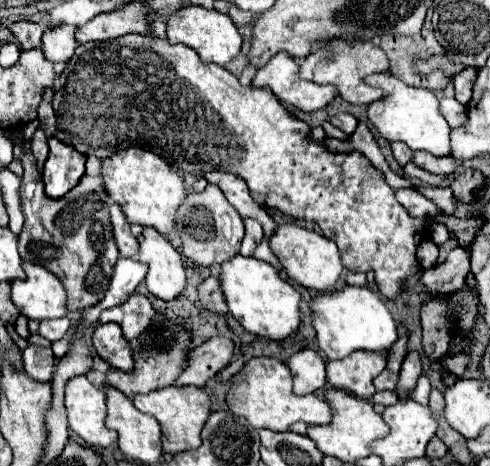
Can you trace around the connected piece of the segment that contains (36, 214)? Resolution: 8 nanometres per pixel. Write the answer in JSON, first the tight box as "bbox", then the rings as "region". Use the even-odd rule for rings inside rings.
{"bbox":[18,152,118,310],"region":[[[22,152],[22,212],[24,212],[24,228],[20,232],[18,240],[18,250],[22,260],[40,264],[48,268],[52,274],[60,278],[68,292],[68,308],[70,310],[84,310],[88,306],[94,306],[100,302],[106,294],[106,288],[110,286],[110,276],[114,272],[114,264],[118,260],[118,246],[114,244],[114,234],[112,234],[112,224],[110,224],[110,212],[108,212],[108,192],[102,184],[102,176],[88,176],[84,174],[80,184],[72,188],[66,196],[54,200],[44,194],[44,182],[38,174],[36,160],[32,152]]]}

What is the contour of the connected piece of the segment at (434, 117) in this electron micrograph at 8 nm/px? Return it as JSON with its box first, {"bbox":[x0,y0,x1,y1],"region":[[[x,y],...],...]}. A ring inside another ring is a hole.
{"bbox":[366,72,452,156],"region":[[[388,72],[368,76],[366,82],[370,86],[378,86],[384,90],[384,98],[370,104],[368,118],[388,142],[400,140],[400,142],[406,142],[412,150],[424,150],[434,156],[450,156],[452,154],[450,126],[440,112],[438,98],[430,90],[408,86]]]}

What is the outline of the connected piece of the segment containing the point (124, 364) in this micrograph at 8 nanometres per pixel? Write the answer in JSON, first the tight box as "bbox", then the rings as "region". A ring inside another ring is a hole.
{"bbox":[92,322,134,372],"region":[[[116,322],[96,326],[92,342],[94,342],[96,354],[110,368],[116,368],[116,370],[122,370],[122,372],[132,372],[132,368],[134,368],[132,350],[130,350],[128,342],[124,340],[122,330],[118,328]]]}

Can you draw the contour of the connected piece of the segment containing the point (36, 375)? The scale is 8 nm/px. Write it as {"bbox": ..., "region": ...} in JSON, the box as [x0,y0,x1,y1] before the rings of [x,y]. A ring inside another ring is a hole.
{"bbox":[22,346,54,382],"region":[[[28,346],[22,352],[24,358],[24,370],[28,376],[32,376],[38,382],[48,382],[52,372],[54,372],[54,354],[50,348],[42,348],[42,346]]]}

